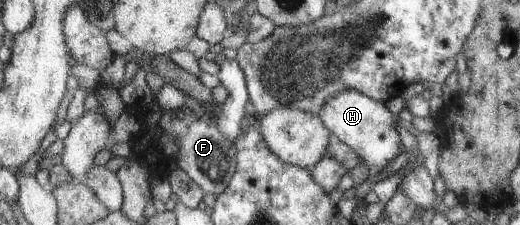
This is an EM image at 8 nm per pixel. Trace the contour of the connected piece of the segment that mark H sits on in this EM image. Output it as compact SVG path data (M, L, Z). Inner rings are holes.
M343 90L325 103L325 107L320 111L320 116L341 142L345 142L357 150L362 159L361 165L368 168L366 179L372 181L371 185L381 180L375 176L379 175L379 171L383 171L405 149L401 143L399 131L397 131L395 115L391 115L391 111L385 107L385 102L377 101L362 91Z

